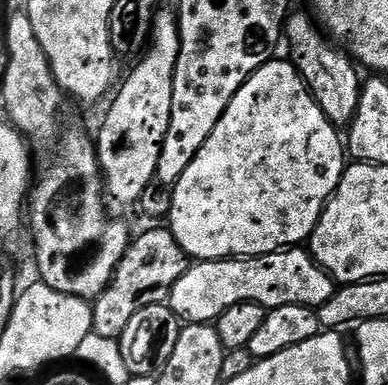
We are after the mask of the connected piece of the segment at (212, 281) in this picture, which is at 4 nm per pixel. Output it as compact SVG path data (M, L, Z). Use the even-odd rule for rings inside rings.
M304 247L280 249L261 257L242 257L226 261L196 261L174 283L166 304L181 322L189 325L214 323L222 311L237 303L258 303L262 308L277 309L301 305L319 310L335 294L337 282L312 258Z

